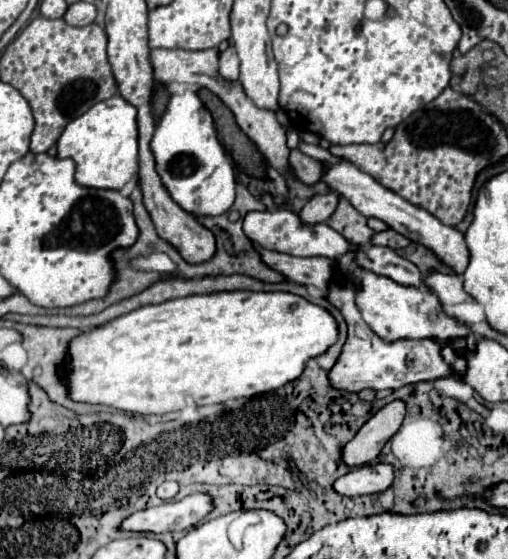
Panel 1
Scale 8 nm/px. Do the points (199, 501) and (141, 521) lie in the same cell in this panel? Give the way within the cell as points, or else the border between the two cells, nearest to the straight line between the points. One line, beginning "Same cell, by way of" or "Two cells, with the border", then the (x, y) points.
Same cell, by way of (170, 510)

